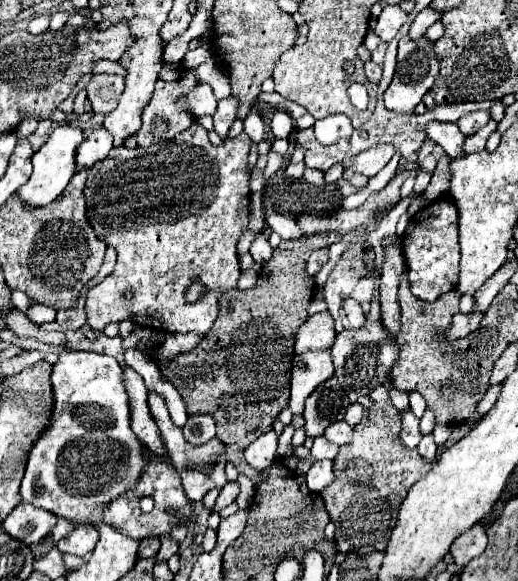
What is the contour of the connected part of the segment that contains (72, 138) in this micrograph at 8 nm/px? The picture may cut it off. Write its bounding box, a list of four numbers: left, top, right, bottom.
[17,124,83,208]

